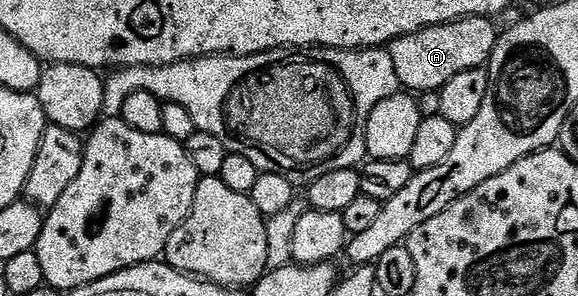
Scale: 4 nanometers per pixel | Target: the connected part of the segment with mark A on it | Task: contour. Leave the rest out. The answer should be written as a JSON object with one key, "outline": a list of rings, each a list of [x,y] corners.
{"outline":[[[464,17],[460,21],[426,27],[422,31],[394,39],[387,50],[390,59],[394,59],[394,71],[398,71],[401,86],[416,95],[435,93],[446,83],[450,83],[454,75],[485,68],[491,61],[496,46],[496,23],[486,17]]]}

